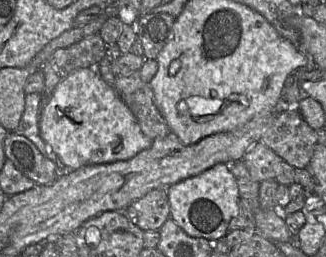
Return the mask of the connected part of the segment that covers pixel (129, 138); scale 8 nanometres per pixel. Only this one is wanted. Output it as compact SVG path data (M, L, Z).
M92 67L77 69L56 85L41 113L40 135L62 163L72 169L129 160L153 141L143 133L115 88Z

